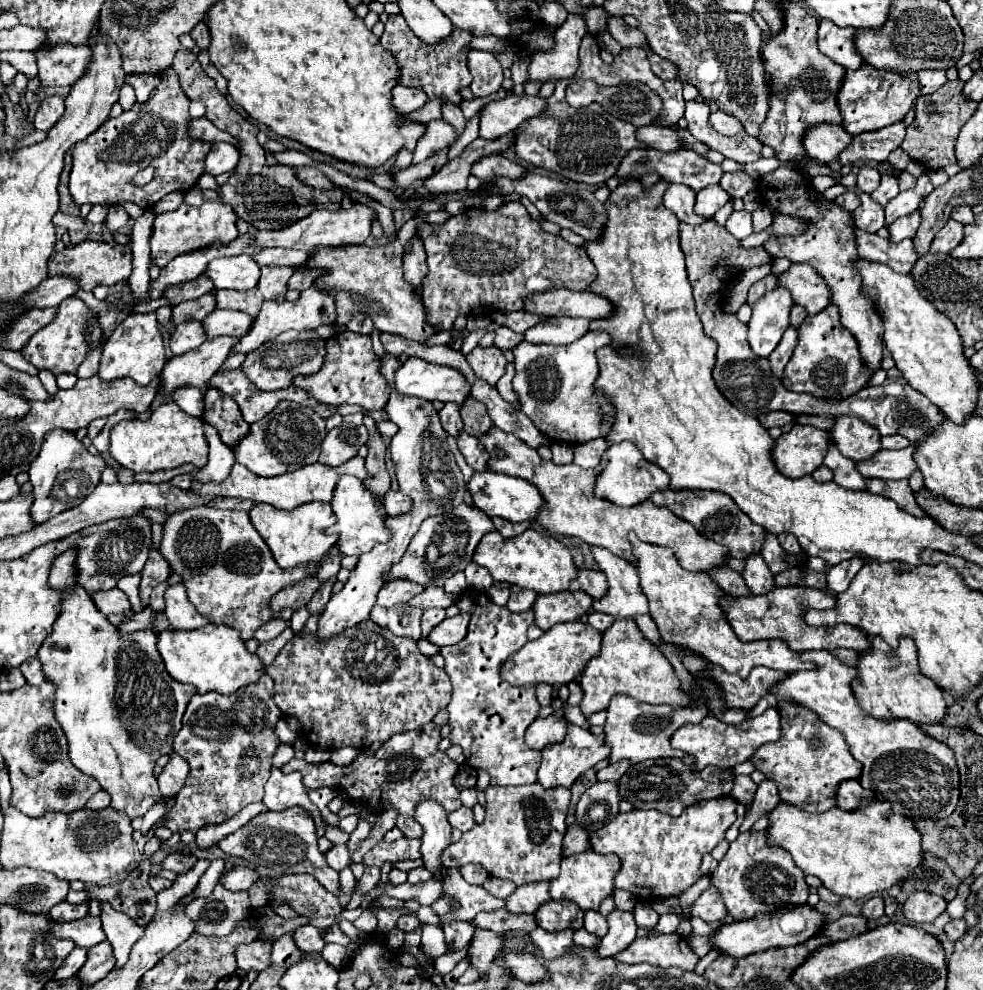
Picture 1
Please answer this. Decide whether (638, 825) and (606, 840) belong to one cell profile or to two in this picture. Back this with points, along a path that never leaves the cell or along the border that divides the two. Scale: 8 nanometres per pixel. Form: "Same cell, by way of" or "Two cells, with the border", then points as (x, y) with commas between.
Same cell, by way of (625, 842)

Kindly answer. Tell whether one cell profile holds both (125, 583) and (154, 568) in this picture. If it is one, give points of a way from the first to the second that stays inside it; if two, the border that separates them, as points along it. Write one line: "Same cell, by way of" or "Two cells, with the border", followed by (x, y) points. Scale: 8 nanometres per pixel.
Two cells, with the border (140, 573), (141, 583), (139, 585), (139, 599), (141, 599), (141, 603), (143, 603), (145, 607)

